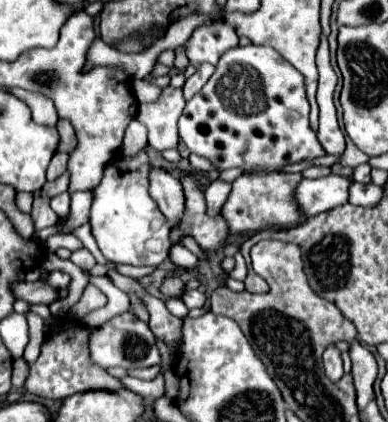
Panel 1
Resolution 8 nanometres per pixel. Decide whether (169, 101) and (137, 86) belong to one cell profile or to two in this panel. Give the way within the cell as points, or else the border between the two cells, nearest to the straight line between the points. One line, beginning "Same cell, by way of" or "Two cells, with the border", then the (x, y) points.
Two cells, with the border (138, 104), (145, 104), (148, 102), (156, 101), (161, 96), (162, 90)

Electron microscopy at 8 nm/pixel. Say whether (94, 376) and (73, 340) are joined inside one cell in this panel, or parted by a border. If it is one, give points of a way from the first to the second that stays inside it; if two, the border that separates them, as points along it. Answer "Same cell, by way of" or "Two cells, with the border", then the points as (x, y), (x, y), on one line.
Same cell, by way of (83, 359)

